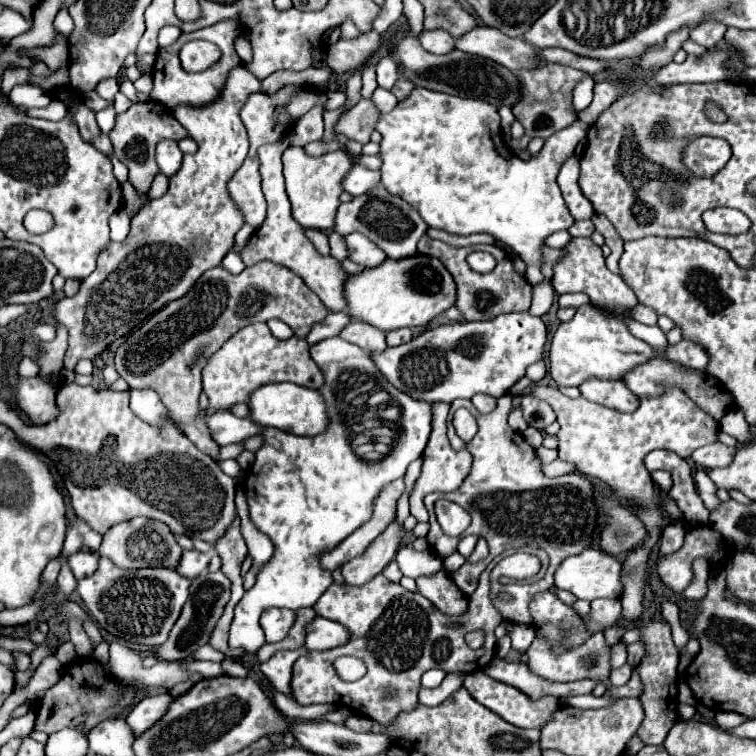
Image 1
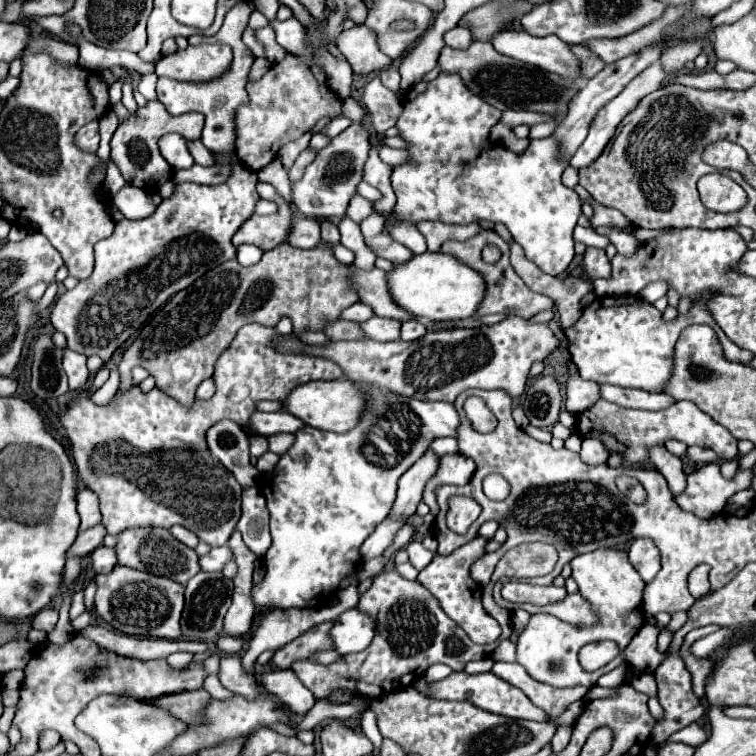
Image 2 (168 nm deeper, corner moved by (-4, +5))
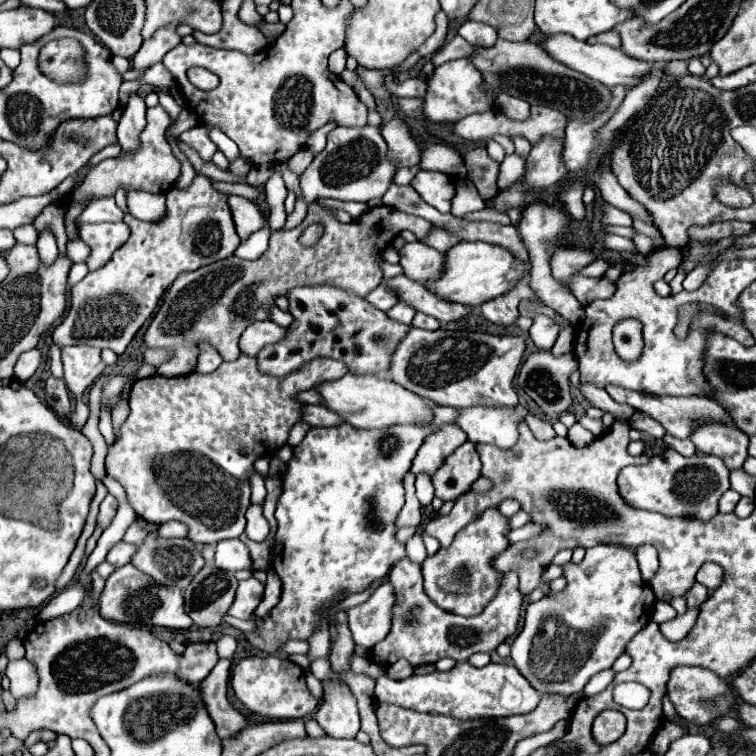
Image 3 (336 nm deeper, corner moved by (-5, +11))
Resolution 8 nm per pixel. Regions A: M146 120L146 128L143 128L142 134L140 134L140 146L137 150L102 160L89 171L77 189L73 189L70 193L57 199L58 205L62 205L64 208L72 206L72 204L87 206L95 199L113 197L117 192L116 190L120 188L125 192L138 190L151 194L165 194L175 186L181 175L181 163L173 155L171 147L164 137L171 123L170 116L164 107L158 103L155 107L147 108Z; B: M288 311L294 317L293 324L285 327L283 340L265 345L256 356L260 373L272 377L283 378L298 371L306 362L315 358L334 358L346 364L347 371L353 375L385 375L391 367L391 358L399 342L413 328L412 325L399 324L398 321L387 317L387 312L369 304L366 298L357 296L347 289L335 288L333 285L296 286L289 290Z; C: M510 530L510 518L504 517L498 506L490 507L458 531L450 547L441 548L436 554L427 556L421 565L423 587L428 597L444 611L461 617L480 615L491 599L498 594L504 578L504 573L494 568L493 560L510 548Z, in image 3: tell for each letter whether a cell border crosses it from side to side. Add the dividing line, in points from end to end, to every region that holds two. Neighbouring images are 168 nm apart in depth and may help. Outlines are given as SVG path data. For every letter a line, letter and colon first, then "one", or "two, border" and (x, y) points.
A: one
B: one
C: one

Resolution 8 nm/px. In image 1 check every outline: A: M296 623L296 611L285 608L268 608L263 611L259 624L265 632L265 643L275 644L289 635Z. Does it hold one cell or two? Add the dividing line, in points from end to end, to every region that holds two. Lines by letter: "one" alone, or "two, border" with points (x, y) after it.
A: one

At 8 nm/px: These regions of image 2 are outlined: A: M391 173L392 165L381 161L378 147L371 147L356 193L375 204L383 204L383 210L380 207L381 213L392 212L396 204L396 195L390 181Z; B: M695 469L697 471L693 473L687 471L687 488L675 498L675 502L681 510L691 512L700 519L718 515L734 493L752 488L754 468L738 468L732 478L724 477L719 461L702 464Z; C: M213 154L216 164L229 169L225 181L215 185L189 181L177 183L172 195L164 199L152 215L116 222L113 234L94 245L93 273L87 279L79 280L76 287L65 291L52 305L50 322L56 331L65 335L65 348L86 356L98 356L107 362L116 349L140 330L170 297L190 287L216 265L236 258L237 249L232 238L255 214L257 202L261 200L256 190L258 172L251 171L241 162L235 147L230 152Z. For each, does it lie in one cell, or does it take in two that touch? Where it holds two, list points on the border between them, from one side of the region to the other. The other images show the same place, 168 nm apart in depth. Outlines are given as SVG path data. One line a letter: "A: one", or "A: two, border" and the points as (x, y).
A: two, border (362, 180), (374, 186), (382, 194), (380, 202)
B: one
C: one

